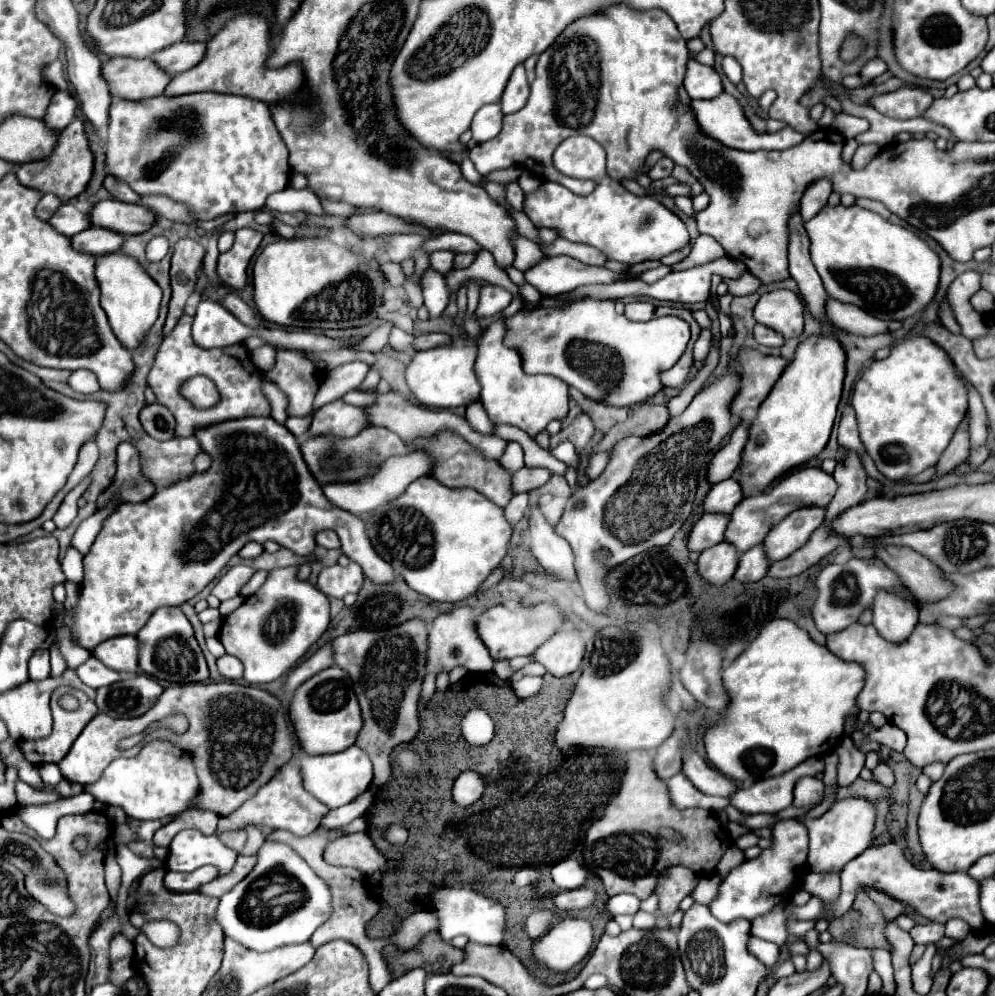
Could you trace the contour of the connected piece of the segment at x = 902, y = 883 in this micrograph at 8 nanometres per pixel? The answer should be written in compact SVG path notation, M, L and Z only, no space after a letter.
M905 832L899 840L891 840L881 846L873 846L871 850L859 854L851 860L841 872L841 896L835 902L835 916L843 916L855 898L859 886L873 886L877 890L887 892L891 898L911 904L921 916L933 922L947 922L951 918L961 918L969 924L971 930L977 930L977 906L979 906L979 882L973 880L967 872L943 874L937 870L919 870L905 858Z

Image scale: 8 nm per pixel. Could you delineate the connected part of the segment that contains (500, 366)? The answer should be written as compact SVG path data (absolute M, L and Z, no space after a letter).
M503 320L493 322L479 340L479 382L481 404L493 424L509 424L525 430L535 438L551 420L563 420L567 416L567 384L555 376L529 376L521 368L521 356L507 348L501 340L505 336Z

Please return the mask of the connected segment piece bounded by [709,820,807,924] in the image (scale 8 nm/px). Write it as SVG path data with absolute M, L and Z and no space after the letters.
M781 820L779 824L773 826L773 846L763 850L761 856L757 856L753 860L745 860L741 866L731 870L727 878L723 878L723 884L719 888L719 896L709 904L711 914L725 924L733 922L737 918L753 920L757 916L767 914L773 906L789 900L793 886L797 886L801 882L801 876L799 876L801 872L797 872L797 868L801 868L805 862L807 862L807 828L797 820Z

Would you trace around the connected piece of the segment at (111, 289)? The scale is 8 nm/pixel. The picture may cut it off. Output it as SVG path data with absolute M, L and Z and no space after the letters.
M121 252L101 256L95 266L95 278L101 288L101 308L107 312L117 340L125 348L133 350L157 320L161 302L159 284L155 284L155 280L151 280L151 276L143 272L143 266L137 260L131 260L131 256L123 256Z

